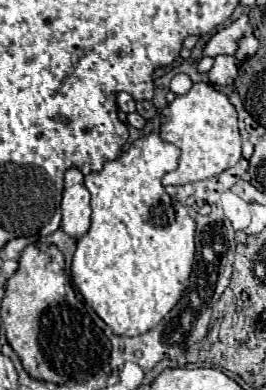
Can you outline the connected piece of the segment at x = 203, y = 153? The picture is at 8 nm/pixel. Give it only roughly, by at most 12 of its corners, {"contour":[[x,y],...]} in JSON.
{"contour":[[211,83],[161,111],[181,149],[163,185],[215,177],[241,159],[237,111]]}

